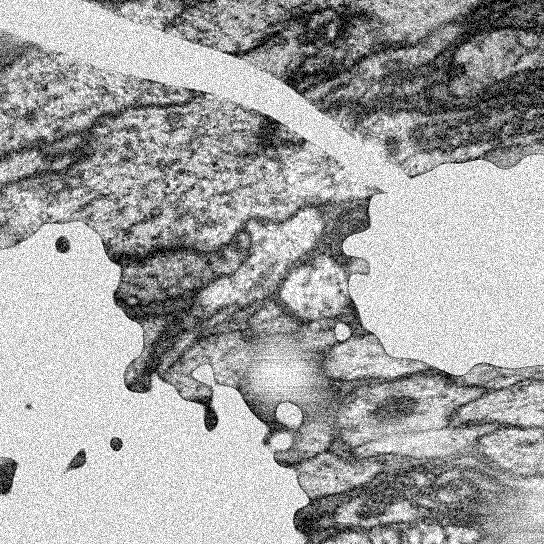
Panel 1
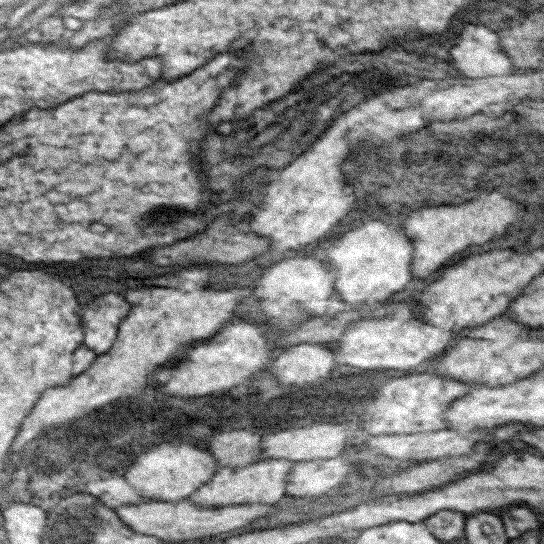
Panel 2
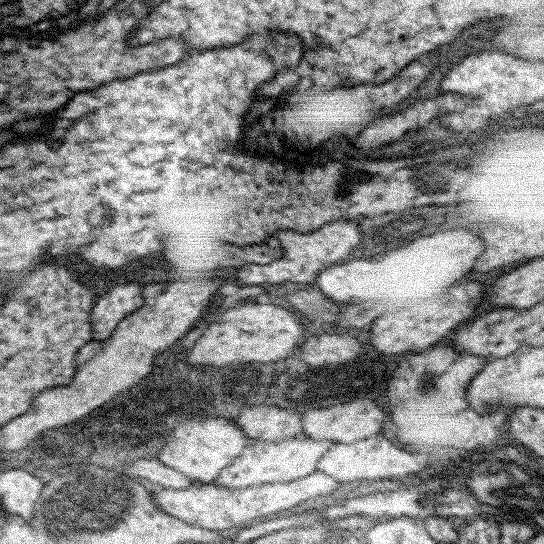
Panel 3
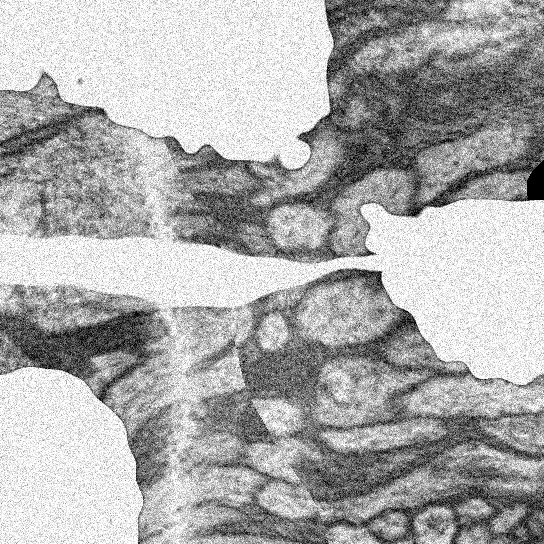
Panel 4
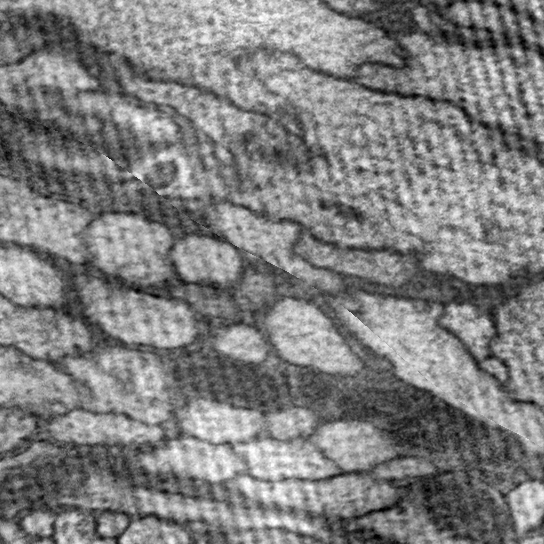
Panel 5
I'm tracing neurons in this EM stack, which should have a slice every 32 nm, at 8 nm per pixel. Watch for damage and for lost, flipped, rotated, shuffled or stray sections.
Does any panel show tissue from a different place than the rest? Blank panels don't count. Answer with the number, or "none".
none

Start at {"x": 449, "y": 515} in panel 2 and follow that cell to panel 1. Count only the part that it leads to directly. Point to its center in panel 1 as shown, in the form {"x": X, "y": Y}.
{"x": 383, "y": 537}

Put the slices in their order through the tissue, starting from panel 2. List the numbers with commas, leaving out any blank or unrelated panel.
2, 4, 5, 3, 1

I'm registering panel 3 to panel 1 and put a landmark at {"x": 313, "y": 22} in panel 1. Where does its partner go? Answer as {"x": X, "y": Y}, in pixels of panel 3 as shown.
{"x": 282, "y": 40}

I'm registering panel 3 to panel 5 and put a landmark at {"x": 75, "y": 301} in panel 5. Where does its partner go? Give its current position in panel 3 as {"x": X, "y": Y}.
{"x": 472, "y": 305}

